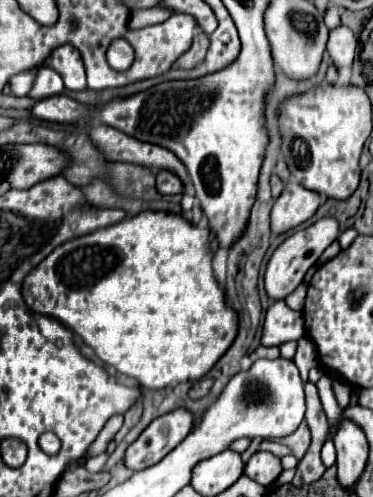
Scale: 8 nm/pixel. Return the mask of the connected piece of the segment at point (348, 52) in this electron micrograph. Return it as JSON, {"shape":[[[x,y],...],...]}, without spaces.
{"shape":[[[336,26],[330,30],[328,34],[328,52],[332,62],[336,64],[336,68],[342,66],[352,66],[354,60],[354,52],[356,52],[356,38],[352,34],[350,28],[346,26]]]}

